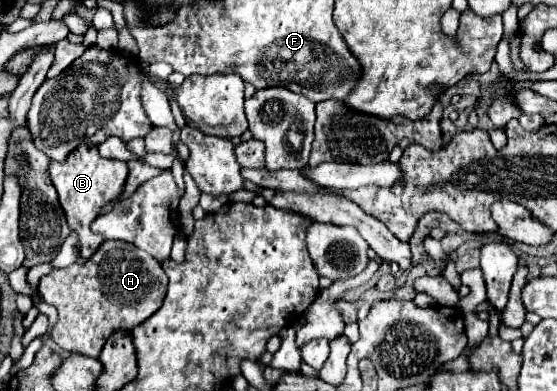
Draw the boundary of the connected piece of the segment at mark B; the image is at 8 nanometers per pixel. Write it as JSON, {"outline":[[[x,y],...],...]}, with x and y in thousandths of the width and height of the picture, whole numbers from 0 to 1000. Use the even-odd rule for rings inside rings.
{"outline":[[[162,366],[140,371],[136,386],[126,391],[122,407],[115,407],[111,417],[90,412],[90,458],[93,458],[93,468],[97,468],[101,488],[104,488],[108,524],[115,535],[122,581],[129,591],[136,591],[140,606],[144,606],[147,657],[165,657],[165,647],[187,616],[180,601],[162,591],[162,570],[176,555],[180,529],[187,529],[190,519],[205,514],[219,494],[226,448],[230,448],[230,427],[226,427],[223,412],[187,407],[176,391],[176,376],[162,371]]]}

